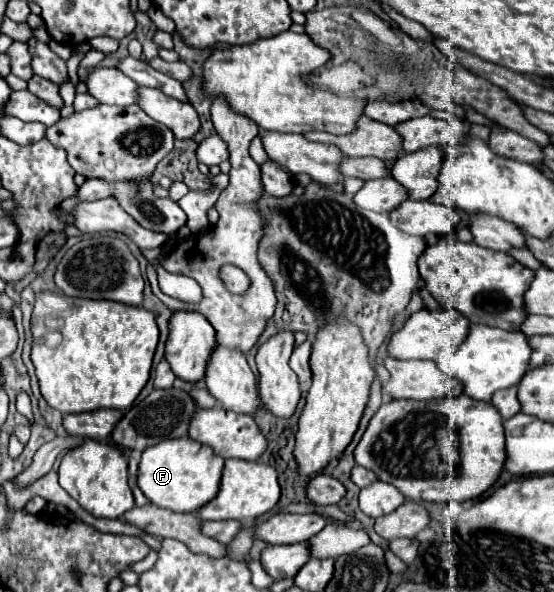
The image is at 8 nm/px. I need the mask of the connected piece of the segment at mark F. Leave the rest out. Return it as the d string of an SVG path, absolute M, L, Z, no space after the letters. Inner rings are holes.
M189 437L167 439L165 443L157 443L157 447L143 451L143 457L139 461L137 487L157 507L165 507L177 513L191 513L203 507L207 499L213 499L217 495L221 473L223 459L215 455L211 447Z

